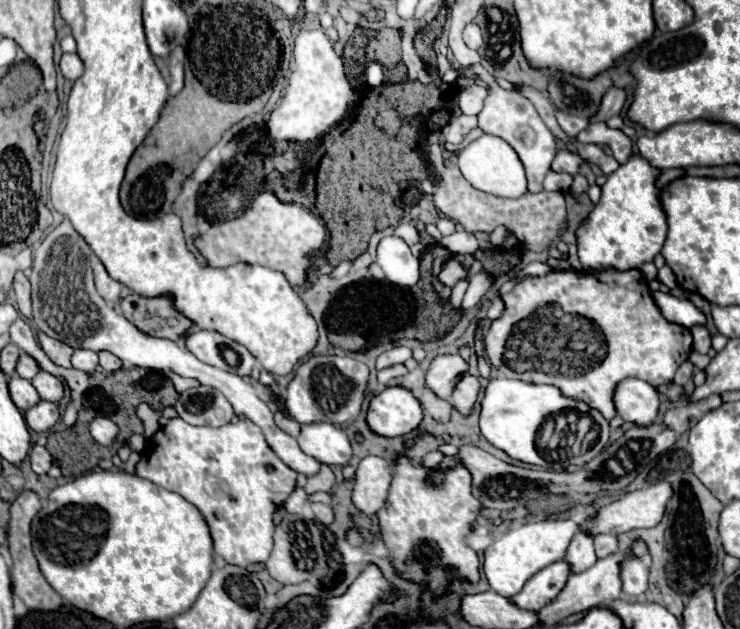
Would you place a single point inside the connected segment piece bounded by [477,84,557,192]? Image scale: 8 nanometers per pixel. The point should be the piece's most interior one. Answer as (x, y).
(506, 114)

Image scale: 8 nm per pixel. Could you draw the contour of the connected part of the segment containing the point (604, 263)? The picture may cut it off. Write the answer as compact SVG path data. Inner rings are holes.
M633 154L627 164L607 176L607 182L601 188L601 200L575 230L579 260L585 270L597 272L615 268L625 272L641 268L645 262L653 262L661 252L667 234L667 220L659 202L659 190L655 188L657 176L659 170L649 166L649 162L639 154Z

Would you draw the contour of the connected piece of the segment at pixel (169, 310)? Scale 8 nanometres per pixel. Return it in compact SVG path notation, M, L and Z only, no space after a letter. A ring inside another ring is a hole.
M127 294L121 300L123 316L139 330L167 340L179 340L193 326L183 314L173 308L169 298L145 298L139 294Z

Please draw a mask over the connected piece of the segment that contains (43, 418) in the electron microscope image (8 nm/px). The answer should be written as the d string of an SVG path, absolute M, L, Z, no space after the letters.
M41 400L25 412L25 422L35 432L47 432L59 420L59 410L53 402Z

